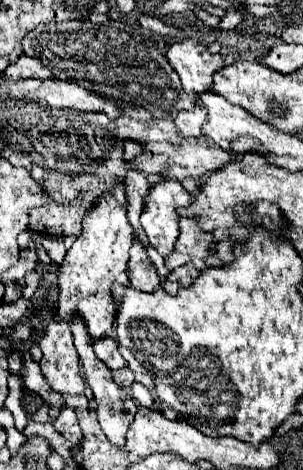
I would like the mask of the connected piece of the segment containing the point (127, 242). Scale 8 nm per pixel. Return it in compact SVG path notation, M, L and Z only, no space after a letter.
M116 183L116 187L110 187L104 195L100 195L100 199L96 199L96 207L92 207L92 211L84 215L82 233L78 235L74 245L66 251L66 257L58 269L58 287L60 287L58 317L72 321L76 315L80 315L86 321L86 327L94 341L106 335L114 325L118 305L118 299L112 297L114 283L132 287L160 287L154 265L146 257L142 243L134 239L134 229L126 217L126 207L128 203L122 183Z

